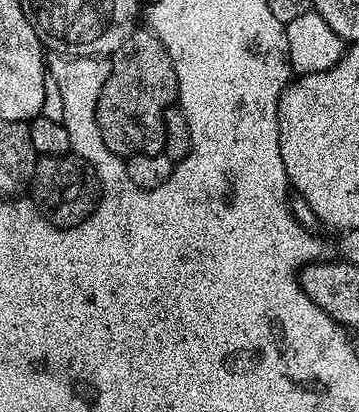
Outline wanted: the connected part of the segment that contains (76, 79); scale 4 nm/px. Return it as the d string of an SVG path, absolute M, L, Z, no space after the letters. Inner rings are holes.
M66 56L52 57L49 62L49 74L55 78L61 90L62 103L64 104L63 127L69 132L73 140L77 140L78 157L86 160L95 177L99 180L101 197L111 202L111 194L140 194L143 190L129 180L127 164L119 155L109 152L105 140L101 140L97 128L97 100L101 96L101 88L105 88L109 62L106 57L94 58L69 58Z

